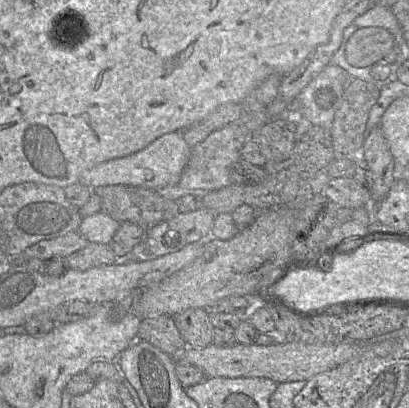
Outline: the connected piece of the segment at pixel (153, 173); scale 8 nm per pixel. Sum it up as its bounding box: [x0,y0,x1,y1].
[79,132,191,191]

